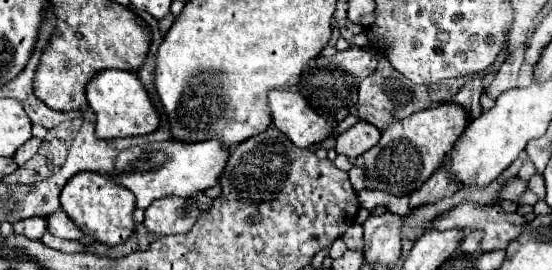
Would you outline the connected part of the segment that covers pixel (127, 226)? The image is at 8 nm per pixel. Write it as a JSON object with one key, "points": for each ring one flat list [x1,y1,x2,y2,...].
{"points":[[80,172,72,176,62,188,60,204,68,218,82,230,82,234,92,236,96,242,102,242,106,246,124,244,134,232,134,196,126,188,116,188,116,184,112,184,106,174]]}

